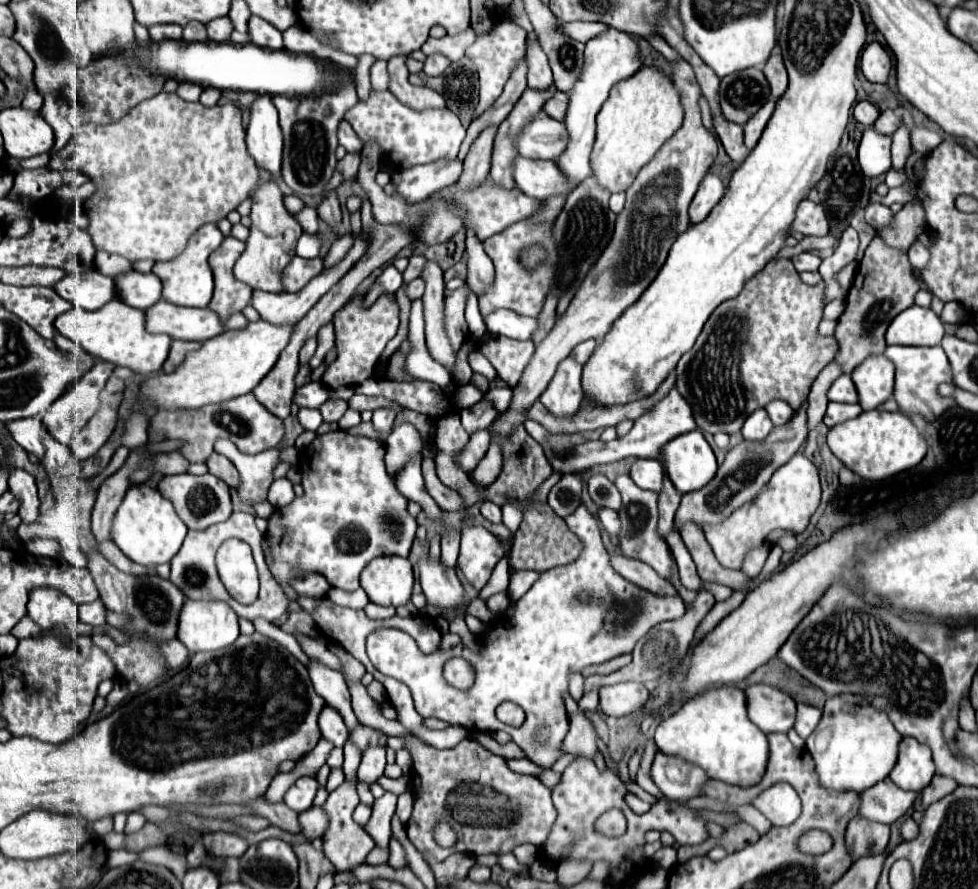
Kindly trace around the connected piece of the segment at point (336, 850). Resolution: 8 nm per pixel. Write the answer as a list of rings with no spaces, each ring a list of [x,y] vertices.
[[[345,780],[335,792],[331,792],[327,802],[323,804],[323,810],[329,814],[329,820],[331,820],[329,830],[323,836],[323,852],[335,864],[337,872],[349,872],[351,868],[365,864],[367,854],[375,848],[375,842],[369,838],[369,834],[365,834],[365,830],[361,830],[361,826],[355,824],[351,818],[357,804],[359,804],[357,782],[349,782],[349,780]]]

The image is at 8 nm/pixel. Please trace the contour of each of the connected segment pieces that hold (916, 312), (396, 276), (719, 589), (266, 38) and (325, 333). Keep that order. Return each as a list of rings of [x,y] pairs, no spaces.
[[[911,306],[903,310],[887,328],[887,344],[937,346],[941,344],[943,334],[943,322],[931,308]]]
[[[389,265],[383,270],[383,274],[379,276],[379,282],[385,286],[385,290],[389,294],[393,294],[403,284],[403,275],[393,265]]]
[[[703,584],[703,588],[709,588],[709,590],[713,590],[713,596],[715,596],[715,600],[717,600],[717,602],[721,602],[721,600],[727,600],[727,598],[733,594],[733,590],[731,590],[731,588],[727,588],[727,586],[721,586],[721,584]]]
[[[251,16],[247,26],[249,26],[249,36],[251,36],[253,44],[257,44],[261,48],[271,48],[271,50],[281,50],[283,48],[281,32],[275,26],[271,26],[269,22],[265,22],[263,18]]]
[[[327,322],[327,324],[321,326],[319,332],[317,332],[317,350],[315,350],[315,354],[311,356],[311,360],[309,360],[309,364],[311,364],[313,370],[321,366],[325,354],[333,348],[333,342],[335,342],[335,330],[333,330],[333,324]]]

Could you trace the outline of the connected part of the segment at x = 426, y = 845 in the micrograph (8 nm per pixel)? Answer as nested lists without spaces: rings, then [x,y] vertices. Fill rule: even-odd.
[[[405,736],[405,740],[407,740],[407,750],[413,756],[413,772],[417,774],[411,778],[411,790],[415,792],[415,808],[407,822],[407,836],[419,852],[425,852],[425,850],[433,852],[433,856],[439,862],[443,862],[451,852],[453,854],[465,852],[465,854],[473,854],[473,856],[505,854],[505,852],[511,852],[519,844],[529,842],[529,844],[541,846],[547,840],[557,814],[555,814],[555,808],[551,802],[551,790],[547,786],[543,786],[539,778],[511,772],[501,756],[495,756],[493,752],[485,750],[475,740],[463,740],[455,748],[449,748],[449,750],[437,750],[433,746],[425,746],[415,736]],[[461,782],[479,782],[485,786],[493,786],[497,792],[503,792],[503,794],[519,800],[523,806],[523,818],[519,822],[511,824],[509,828],[495,828],[495,826],[475,828],[475,826],[461,826],[453,820],[447,820],[443,816],[445,798]],[[439,820],[447,820],[453,826],[453,830],[457,834],[457,842],[453,844],[453,848],[441,848],[435,842],[433,826]]]

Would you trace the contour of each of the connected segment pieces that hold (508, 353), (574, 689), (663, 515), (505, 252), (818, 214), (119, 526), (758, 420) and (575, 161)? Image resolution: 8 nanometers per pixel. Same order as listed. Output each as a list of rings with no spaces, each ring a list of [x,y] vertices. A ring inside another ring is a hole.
[[[505,338],[505,350],[495,350],[493,368],[509,386],[515,386],[527,366],[527,362],[531,360],[533,350],[535,350],[533,342]]]
[[[571,672],[569,674],[569,692],[571,692],[571,696],[575,700],[579,700],[581,688],[583,688],[583,676],[581,676],[581,672]]]
[[[665,478],[665,486],[659,492],[659,524],[657,524],[659,532],[657,534],[661,538],[665,538],[673,530],[673,518],[675,518],[679,500],[681,500],[681,492],[677,492],[675,486]]]
[[[519,220],[511,226],[507,226],[503,232],[499,232],[499,234],[495,234],[483,242],[485,252],[489,254],[489,258],[495,264],[495,284],[491,286],[491,290],[487,290],[483,296],[479,296],[479,308],[481,308],[483,316],[487,316],[499,308],[507,308],[507,310],[513,310],[513,312],[523,314],[523,316],[539,316],[539,312],[543,310],[545,296],[553,284],[553,276],[555,276],[557,260],[559,260],[557,242],[551,234],[553,234],[551,222],[535,224],[529,220]],[[535,242],[543,244],[547,248],[549,256],[535,272],[527,272],[519,264],[519,250],[529,246],[529,244],[535,244]]]
[[[803,200],[797,208],[797,216],[791,230],[801,232],[803,236],[827,236],[829,222],[823,206],[811,200]]]
[[[131,484],[113,524],[113,542],[119,550],[133,562],[155,568],[163,562],[169,562],[175,552],[179,552],[187,526],[175,514],[173,504],[161,496],[159,490],[147,484]]]
[[[761,408],[757,412],[753,412],[745,424],[743,424],[743,438],[745,440],[763,440],[769,436],[769,432],[773,430],[771,420],[767,418],[767,412]]]
[[[607,28],[603,34],[597,34],[587,42],[585,48],[585,68],[571,90],[571,100],[569,100],[569,110],[565,116],[565,124],[569,130],[569,146],[567,150],[559,156],[557,164],[559,168],[571,178],[575,184],[583,182],[583,178],[591,176],[591,164],[589,164],[589,154],[595,144],[595,116],[601,110],[603,102],[609,98],[609,90],[615,82],[629,78],[641,68],[641,58],[639,58],[639,46],[635,38],[627,32],[619,32],[615,28]]]

